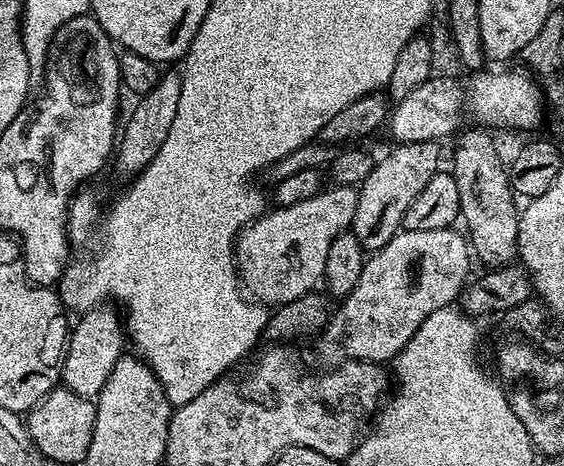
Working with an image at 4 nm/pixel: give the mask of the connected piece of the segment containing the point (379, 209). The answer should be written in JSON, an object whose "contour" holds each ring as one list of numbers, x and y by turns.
{"contour":[[437,142,400,143,391,146,391,151,375,162,367,179,357,188,359,201,356,204,352,230,367,252,379,251,403,230,402,218,406,215,408,205,416,201,420,189,424,189,424,185,428,185,428,181,432,181,432,177,443,166,442,151,438,147,441,146]]}

